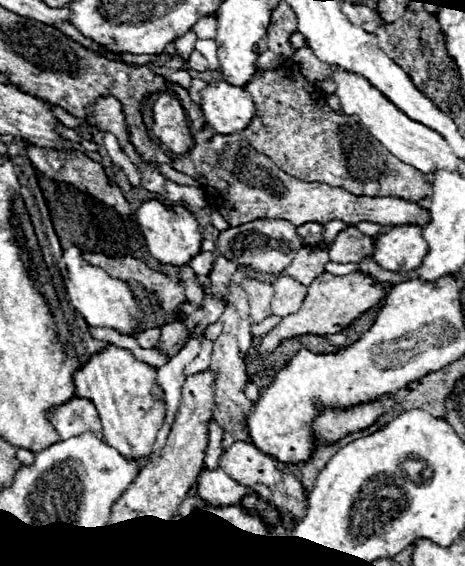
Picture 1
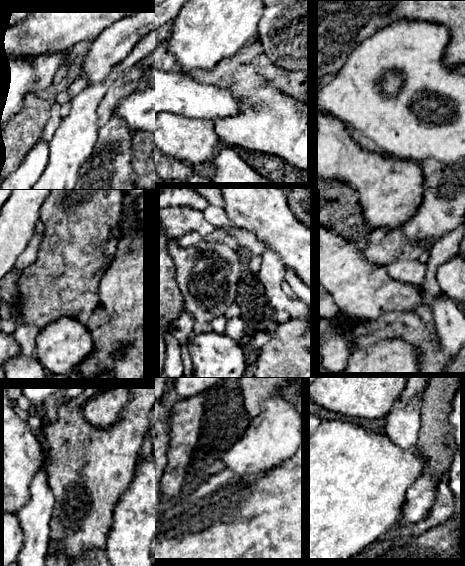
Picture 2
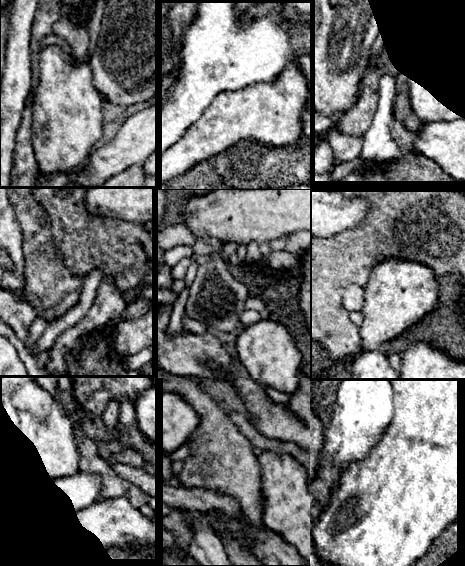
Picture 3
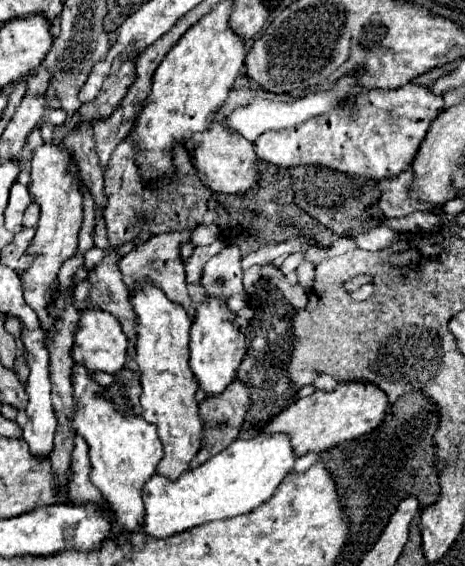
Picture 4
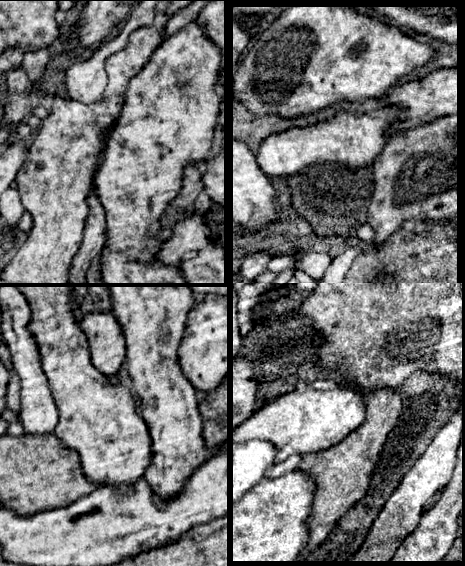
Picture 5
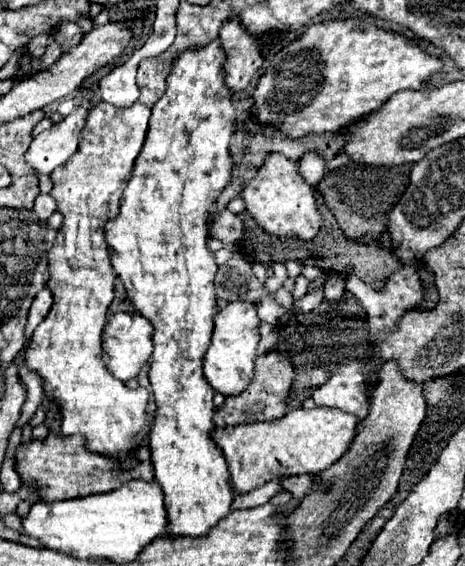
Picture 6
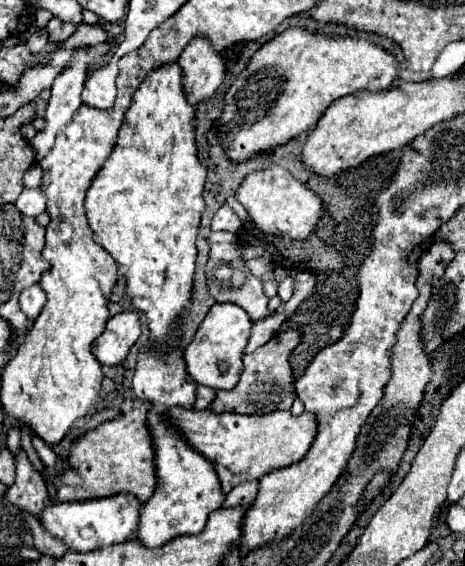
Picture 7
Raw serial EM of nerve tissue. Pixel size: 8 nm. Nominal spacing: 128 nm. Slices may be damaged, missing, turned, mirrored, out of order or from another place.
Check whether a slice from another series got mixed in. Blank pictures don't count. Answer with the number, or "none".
none

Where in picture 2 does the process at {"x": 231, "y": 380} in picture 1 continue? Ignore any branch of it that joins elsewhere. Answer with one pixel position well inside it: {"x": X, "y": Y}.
{"x": 394, "y": 247}

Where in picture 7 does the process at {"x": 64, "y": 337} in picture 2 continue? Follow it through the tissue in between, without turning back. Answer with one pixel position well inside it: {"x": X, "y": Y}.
{"x": 113, "y": 347}

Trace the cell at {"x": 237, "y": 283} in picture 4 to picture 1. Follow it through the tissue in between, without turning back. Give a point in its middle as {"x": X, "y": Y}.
{"x": 267, "y": 246}

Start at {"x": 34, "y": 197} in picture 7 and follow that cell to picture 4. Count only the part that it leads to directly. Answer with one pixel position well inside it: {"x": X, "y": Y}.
{"x": 20, "y": 200}

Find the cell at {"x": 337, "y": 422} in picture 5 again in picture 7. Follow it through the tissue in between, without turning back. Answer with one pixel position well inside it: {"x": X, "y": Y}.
{"x": 242, "y": 449}

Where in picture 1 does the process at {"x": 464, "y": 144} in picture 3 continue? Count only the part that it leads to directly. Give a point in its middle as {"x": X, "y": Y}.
{"x": 213, "y": 487}

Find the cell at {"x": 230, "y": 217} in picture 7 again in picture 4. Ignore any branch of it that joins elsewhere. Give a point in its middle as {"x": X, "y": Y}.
{"x": 160, "y": 260}

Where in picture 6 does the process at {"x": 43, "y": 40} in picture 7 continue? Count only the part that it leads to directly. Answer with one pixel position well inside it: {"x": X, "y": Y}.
{"x": 53, "y": 54}

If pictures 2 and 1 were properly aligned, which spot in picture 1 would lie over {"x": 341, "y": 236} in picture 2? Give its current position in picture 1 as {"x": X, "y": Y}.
{"x": 266, "y": 380}

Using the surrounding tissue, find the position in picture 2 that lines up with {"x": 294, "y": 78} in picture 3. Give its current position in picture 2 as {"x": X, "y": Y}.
{"x": 414, "y": 159}

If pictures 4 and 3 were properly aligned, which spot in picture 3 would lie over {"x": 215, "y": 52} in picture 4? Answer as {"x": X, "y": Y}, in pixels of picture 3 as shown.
{"x": 72, "y": 113}

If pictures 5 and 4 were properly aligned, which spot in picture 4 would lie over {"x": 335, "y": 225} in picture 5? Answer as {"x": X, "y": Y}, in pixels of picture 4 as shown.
{"x": 343, "y": 219}

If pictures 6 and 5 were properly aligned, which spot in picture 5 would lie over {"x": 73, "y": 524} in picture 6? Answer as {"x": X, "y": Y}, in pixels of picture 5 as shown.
{"x": 60, "y": 527}

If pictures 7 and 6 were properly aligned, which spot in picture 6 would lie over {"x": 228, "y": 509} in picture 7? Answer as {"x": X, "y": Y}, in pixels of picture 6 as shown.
{"x": 235, "y": 514}

